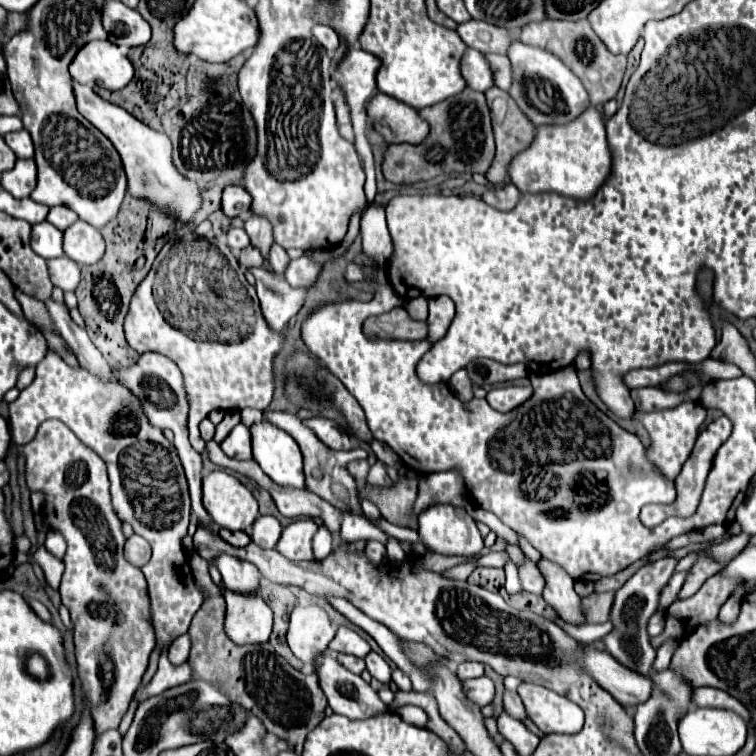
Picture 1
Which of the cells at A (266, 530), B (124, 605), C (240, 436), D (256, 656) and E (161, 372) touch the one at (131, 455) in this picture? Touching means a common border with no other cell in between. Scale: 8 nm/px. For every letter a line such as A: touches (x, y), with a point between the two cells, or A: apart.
A: apart
B: touches (95, 454)
C: apart
D: touches (198, 587)
E: touches (138, 399)

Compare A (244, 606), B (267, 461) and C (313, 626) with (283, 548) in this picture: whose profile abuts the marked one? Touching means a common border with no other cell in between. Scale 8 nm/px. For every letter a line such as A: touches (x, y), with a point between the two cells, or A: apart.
A: apart
B: apart
C: apart

